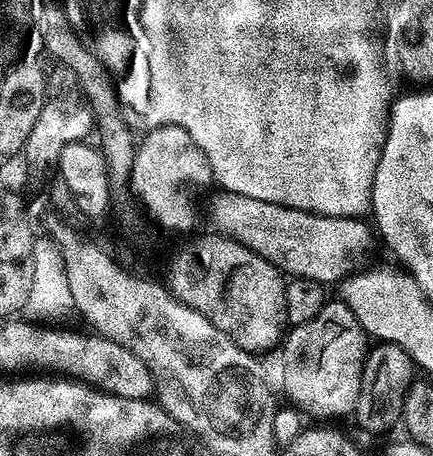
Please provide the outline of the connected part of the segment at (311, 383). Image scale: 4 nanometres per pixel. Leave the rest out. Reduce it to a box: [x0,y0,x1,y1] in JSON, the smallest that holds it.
[282,301,369,421]

